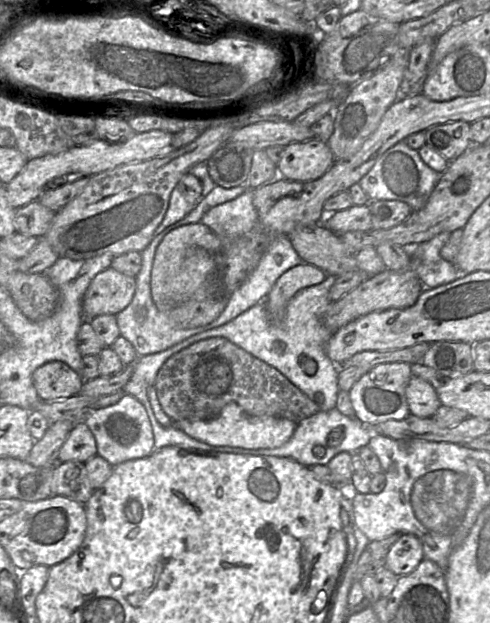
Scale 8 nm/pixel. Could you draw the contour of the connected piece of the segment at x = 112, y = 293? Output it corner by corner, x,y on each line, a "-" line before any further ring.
107,268
93,278
84,294
83,317
91,320
104,314
117,315
131,303
135,289
135,277

